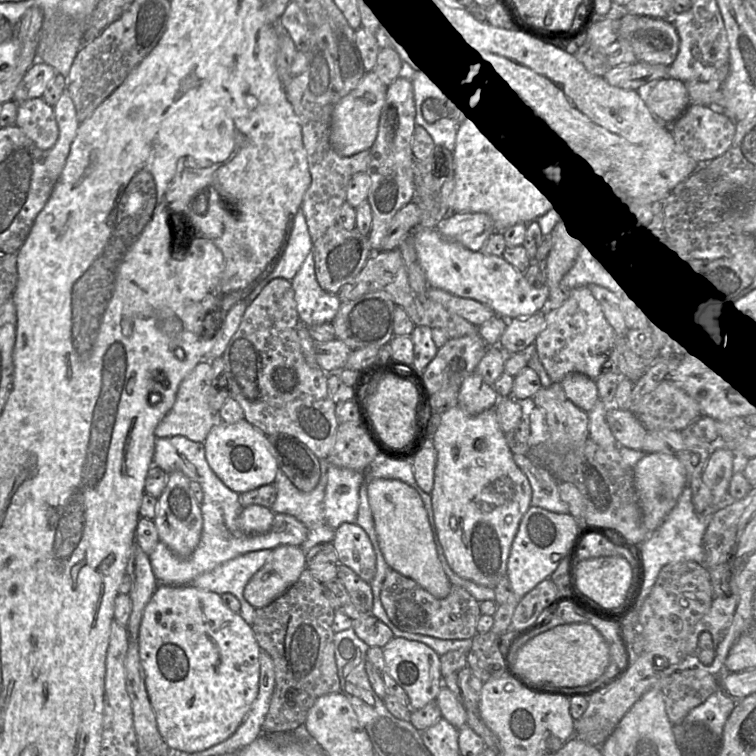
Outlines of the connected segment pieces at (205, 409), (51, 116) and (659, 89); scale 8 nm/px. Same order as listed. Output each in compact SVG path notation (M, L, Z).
M209 361L199 362L179 385L176 400L171 410L162 418L155 428L156 437L185 436L194 442L204 443L209 431L219 420L209 405L209 388L213 377L212 364Z
M42 97L18 103L15 125L41 150L50 149L59 135L54 108Z
M668 76L637 91L655 118L664 124L673 123L691 104L684 82Z

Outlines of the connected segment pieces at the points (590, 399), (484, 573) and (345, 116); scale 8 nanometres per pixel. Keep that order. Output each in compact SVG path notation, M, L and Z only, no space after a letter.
M571 373L561 382L566 396L582 410L590 412L599 400L596 379Z
M459 405L449 409L442 415L440 424L429 443L432 444L437 453L434 485L430 495L432 498L432 508L436 530L446 560L453 572L459 577L494 589L498 582L504 576L507 576L507 562L512 542L518 531L522 517L531 506L532 488L529 479L514 461L513 453L507 444L505 433L499 425L494 408L485 410L477 415L470 415L466 413Z
M372 70L364 75L355 89L338 102L333 110L330 132L331 144L338 154L352 156L371 149L378 135L387 90L388 85Z

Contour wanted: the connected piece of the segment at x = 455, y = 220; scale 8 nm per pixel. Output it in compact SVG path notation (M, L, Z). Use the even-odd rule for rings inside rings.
M459 212L444 218L437 226L437 230L446 239L460 242L471 250L480 250L486 243L489 236L496 232L493 219L482 212Z

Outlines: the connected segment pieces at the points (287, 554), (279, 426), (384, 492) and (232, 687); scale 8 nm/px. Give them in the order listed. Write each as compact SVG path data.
M279 546L246 585L245 598L256 609L263 608L295 584L306 568L306 553L300 546Z
M283 278L272 280L247 307L222 355L227 383L230 397L240 404L246 421L266 436L276 433L294 436L307 445L320 460L325 460L333 449L340 423L336 417L336 403L328 389L328 373L321 368L311 367L302 354L298 321L299 314L291 281Z
M376 478L368 483L367 492L378 544L388 566L414 580L435 598L446 598L451 591L452 584L438 558L428 514L417 490L398 479Z
M159 584L145 607L137 642L158 731L170 749L201 752L236 732L259 693L261 648L252 626L226 606L221 595L192 585Z

